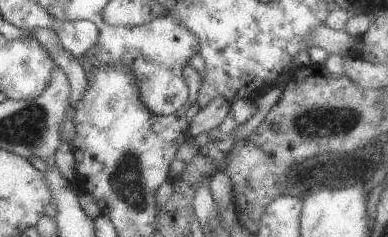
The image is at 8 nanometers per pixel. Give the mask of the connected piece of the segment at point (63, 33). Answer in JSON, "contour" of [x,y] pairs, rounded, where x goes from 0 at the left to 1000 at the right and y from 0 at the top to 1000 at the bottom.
{"contour":[[[224,84],[160,89],[139,122],[157,198],[188,236],[214,232],[253,160],[253,122]]]}

